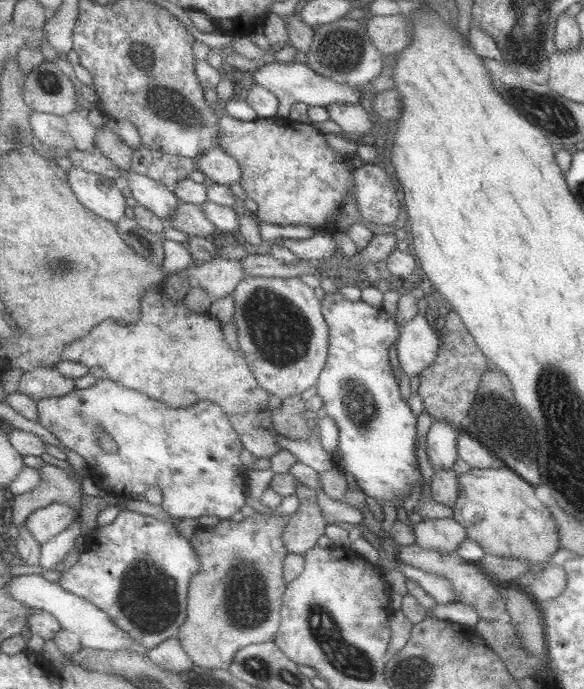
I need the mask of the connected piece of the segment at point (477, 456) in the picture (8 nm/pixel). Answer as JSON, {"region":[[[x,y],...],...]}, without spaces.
{"region":[[[464,432],[459,438],[460,457],[472,468],[484,470],[492,468],[504,468],[504,460],[498,459],[498,455],[481,440],[478,440],[472,433]]]}

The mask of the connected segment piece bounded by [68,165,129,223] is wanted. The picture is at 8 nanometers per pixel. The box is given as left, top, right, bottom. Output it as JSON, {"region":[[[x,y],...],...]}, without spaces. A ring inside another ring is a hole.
{"region":[[[76,165],[68,171],[73,189],[88,208],[114,223],[126,217],[129,197],[115,178]]]}

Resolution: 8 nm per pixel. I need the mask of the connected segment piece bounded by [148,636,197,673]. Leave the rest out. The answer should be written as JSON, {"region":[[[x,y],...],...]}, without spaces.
{"region":[[[178,636],[165,640],[160,646],[148,652],[148,655],[161,667],[177,673],[191,671],[197,665]]]}

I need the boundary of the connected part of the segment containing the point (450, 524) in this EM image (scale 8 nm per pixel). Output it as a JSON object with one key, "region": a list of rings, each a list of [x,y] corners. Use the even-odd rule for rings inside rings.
{"region":[[[455,518],[425,519],[415,526],[417,543],[426,550],[456,553],[470,538],[470,531]]]}

